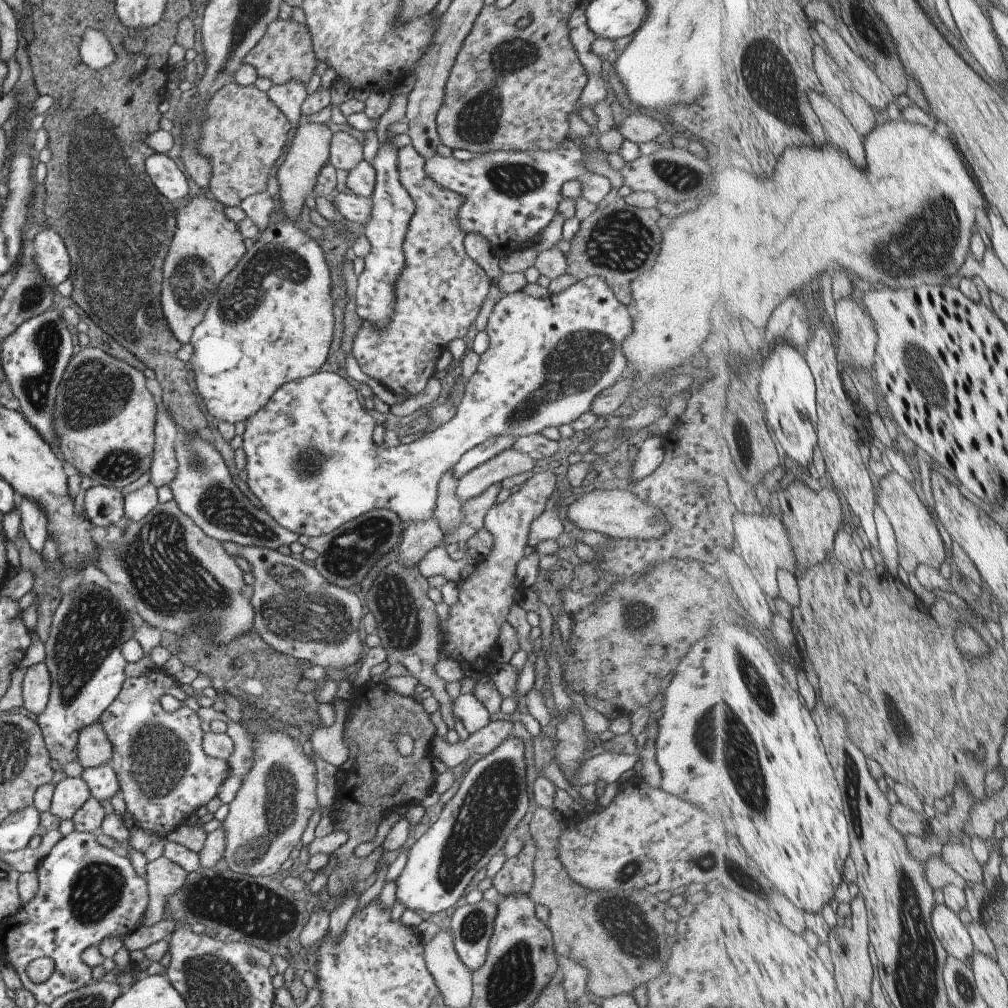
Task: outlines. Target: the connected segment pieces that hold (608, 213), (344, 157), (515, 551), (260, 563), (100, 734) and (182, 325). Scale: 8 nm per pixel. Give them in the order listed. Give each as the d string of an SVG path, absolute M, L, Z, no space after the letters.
M615 190L607 193L601 202L595 204L595 210L579 222L577 234L569 245L564 258L567 262L567 274L581 280L588 276L601 278L613 296L623 305L631 304L630 286L641 274L645 274L659 252L662 233L657 227L661 216L655 206L641 209L628 205Z
M337 131L332 134L328 148L328 163L337 170L351 170L361 159L361 143L351 134Z
M549 470L531 475L521 484L515 494L510 494L501 503L495 503L485 514L483 526L491 538L493 546L489 554L475 564L475 570L456 584L457 602L448 608L447 618L443 620L443 638L439 652L443 658L451 658L466 669L473 668L475 660L495 651L497 634L507 618L507 612L518 603L524 586L515 575L515 568L522 560L523 548L527 545L527 532L531 522L541 514L547 498L555 486L555 474Z
M220 542L229 556L240 557L251 568L253 584L249 590L254 609L253 629L271 648L282 655L324 668L335 682L359 660L362 643L358 628L363 610L357 596L327 582L312 564L295 555L283 555L273 548Z
M99 720L79 732L75 750L77 760L83 768L99 768L110 764L111 745Z
M202 194L192 196L183 207L175 207L175 230L163 260L159 298L161 314L179 344L187 344L191 330L201 322L217 283L246 251L238 225L224 214L225 206Z

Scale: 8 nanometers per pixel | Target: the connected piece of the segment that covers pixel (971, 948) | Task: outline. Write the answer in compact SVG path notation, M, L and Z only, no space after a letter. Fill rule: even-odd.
M941 901L933 911L932 923L949 956L962 962L974 956L976 949L969 929L961 922L961 918Z

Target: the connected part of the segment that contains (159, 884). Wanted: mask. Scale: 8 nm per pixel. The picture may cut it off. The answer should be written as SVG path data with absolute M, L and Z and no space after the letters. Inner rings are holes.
M163 855L146 862L144 868L148 901L142 916L142 926L155 926L162 919L163 900L183 886L187 872Z

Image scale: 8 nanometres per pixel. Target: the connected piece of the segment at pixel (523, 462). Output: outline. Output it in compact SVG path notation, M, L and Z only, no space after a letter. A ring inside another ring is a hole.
M505 449L467 474L460 476L455 494L459 500L466 501L481 494L488 486L500 482L503 478L515 476L527 470L531 471L535 463L535 460L519 450Z

